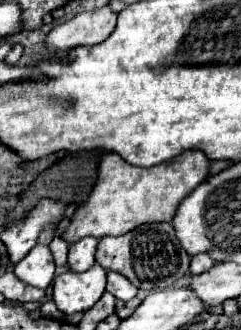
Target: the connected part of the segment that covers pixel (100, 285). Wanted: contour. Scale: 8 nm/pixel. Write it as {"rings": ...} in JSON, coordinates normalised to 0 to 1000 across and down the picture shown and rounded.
{"rings":[[[390,800],[357,824],[266,824],[224,842],[224,915],[249,945],[307,952],[373,939],[432,891],[440,818]]]}

